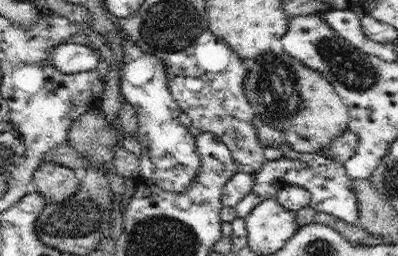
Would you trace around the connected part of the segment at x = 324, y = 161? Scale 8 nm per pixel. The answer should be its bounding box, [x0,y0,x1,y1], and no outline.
[277,143,359,225]

